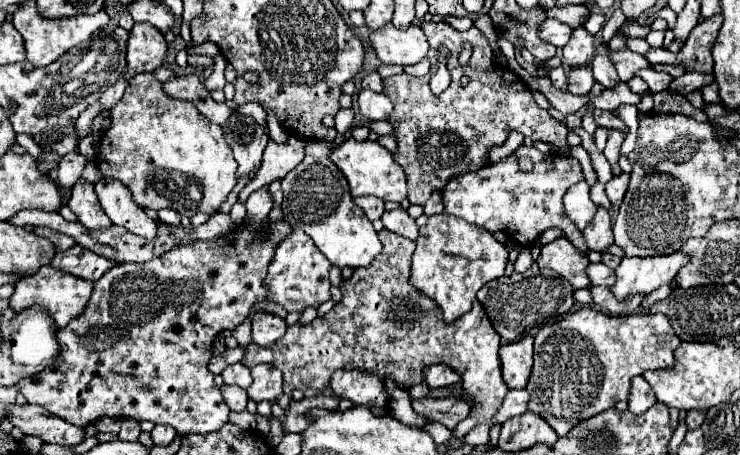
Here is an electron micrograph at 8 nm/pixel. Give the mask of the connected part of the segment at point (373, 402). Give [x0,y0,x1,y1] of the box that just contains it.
[331,369,389,417]

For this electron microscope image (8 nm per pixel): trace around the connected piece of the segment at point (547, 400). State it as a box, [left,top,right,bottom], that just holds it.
[527,307,681,437]

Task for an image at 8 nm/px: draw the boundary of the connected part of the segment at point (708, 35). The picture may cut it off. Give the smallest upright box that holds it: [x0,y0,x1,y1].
[643,13,723,73]

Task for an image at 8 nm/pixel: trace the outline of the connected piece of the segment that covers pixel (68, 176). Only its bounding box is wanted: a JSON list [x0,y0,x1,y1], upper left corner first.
[59,153,87,191]

